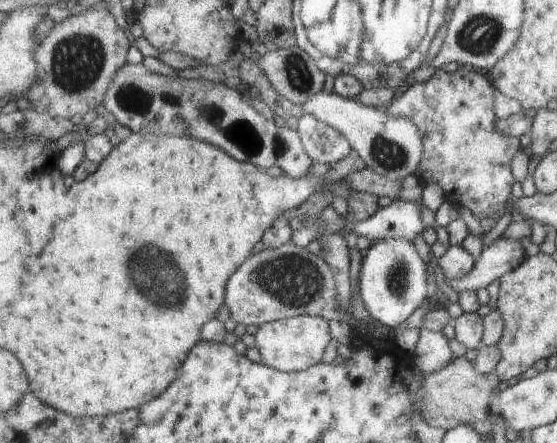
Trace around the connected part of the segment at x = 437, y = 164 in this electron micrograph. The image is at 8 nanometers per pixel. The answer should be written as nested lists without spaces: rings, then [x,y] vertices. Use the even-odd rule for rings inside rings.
[[[460,66],[453,73],[440,68],[427,82],[404,88],[387,106],[392,116],[411,120],[420,131],[423,151],[414,176],[422,188],[434,182],[442,188],[446,202],[468,208],[480,221],[490,218],[495,222],[506,214],[506,208],[510,204],[510,192],[515,183],[510,163],[516,151],[521,148],[518,137],[502,135],[495,127],[497,116],[493,102],[496,91],[495,86],[474,68]]]

